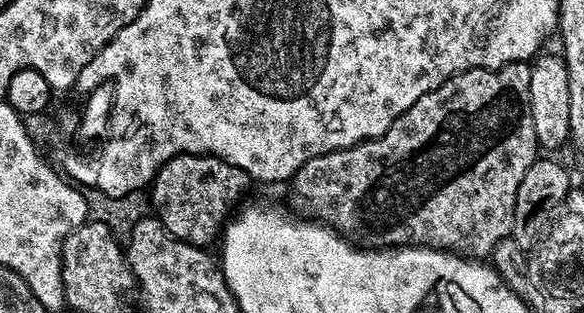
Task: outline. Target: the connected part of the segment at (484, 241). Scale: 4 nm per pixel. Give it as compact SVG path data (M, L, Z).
M506 63L504 67L475 67L472 71L462 71L452 79L446 79L440 87L425 93L412 105L384 135L376 139L366 139L363 143L354 143L352 147L343 147L339 151L330 151L321 157L313 157L294 175L295 195L312 211L310 214L316 220L322 221L335 228L345 239L352 243L374 249L376 247L397 247L404 245L422 245L438 247L444 251L454 251L456 255L466 255L482 260L491 252L502 239L510 236L513 229L513 213L517 201L517 185L521 185L521 177L525 177L525 169L533 165L541 148L537 141L537 133L533 133L533 113L529 105L529 77L531 63Z

